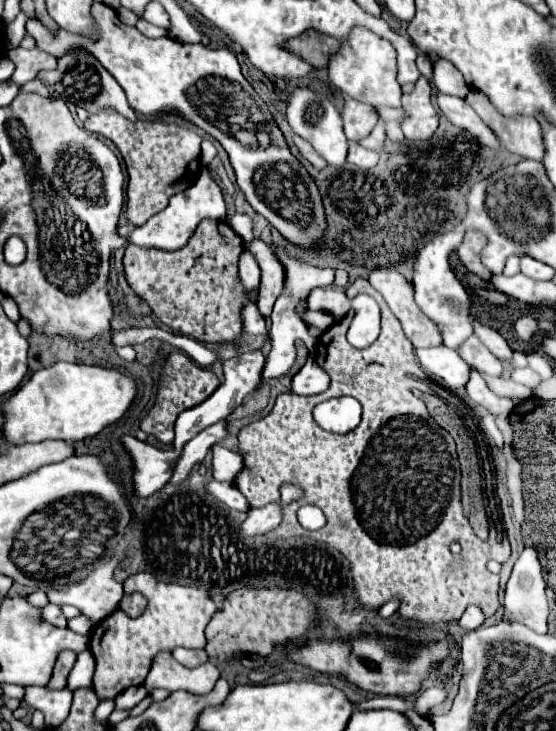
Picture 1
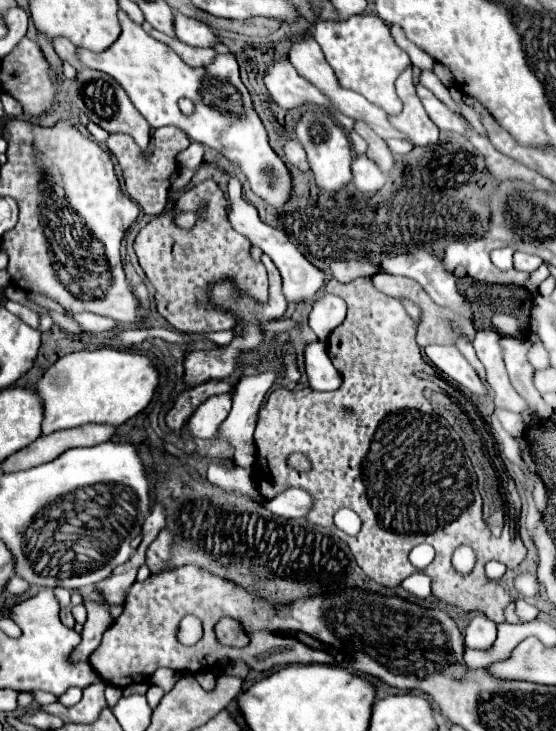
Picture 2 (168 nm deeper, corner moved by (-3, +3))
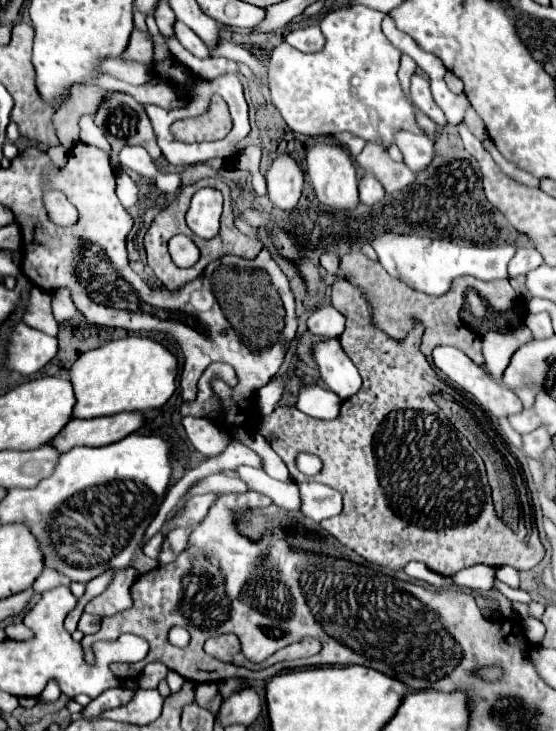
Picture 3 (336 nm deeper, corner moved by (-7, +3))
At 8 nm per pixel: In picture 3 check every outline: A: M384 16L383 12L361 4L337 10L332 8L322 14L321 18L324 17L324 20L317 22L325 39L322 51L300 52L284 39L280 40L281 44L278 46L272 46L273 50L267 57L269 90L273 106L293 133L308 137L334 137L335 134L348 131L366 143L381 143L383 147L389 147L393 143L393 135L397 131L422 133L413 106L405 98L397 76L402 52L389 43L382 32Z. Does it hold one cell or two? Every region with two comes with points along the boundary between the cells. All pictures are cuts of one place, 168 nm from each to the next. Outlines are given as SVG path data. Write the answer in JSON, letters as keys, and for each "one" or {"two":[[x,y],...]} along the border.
{"A":"one"}

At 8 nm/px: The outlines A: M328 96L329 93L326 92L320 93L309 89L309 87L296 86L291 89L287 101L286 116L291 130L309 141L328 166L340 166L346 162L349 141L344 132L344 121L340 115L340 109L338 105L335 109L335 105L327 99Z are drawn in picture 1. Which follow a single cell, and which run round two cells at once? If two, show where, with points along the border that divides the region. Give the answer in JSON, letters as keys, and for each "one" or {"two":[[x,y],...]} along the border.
{"A":"one"}

